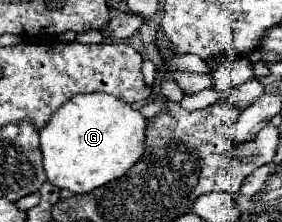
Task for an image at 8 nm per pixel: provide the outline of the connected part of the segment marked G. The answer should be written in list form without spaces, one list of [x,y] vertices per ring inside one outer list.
[[[75,94],[39,130],[47,180],[73,194],[87,194],[121,178],[143,154],[147,118],[111,94]]]

